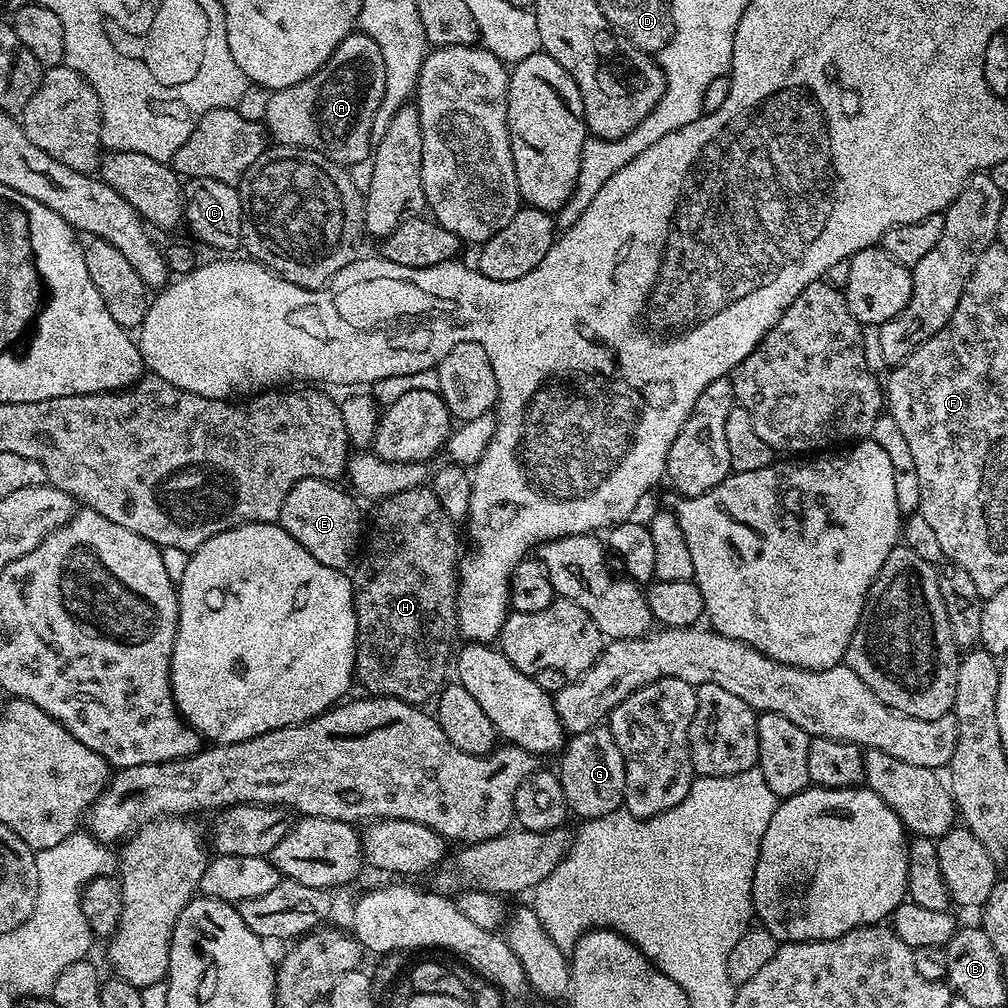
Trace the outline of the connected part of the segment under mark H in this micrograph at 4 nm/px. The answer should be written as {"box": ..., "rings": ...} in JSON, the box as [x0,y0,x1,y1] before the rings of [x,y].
{"box":[350,484,462,706],"rings":[[[426,484],[387,496],[377,508],[376,517],[372,520],[372,533],[367,533],[362,555],[350,572],[352,608],[356,611],[354,676],[358,684],[365,688],[365,693],[424,706],[428,699],[429,703],[439,696],[441,688],[449,679],[450,661],[454,656],[452,639],[458,636],[456,598],[458,561],[462,551],[460,540],[456,537],[457,521]]]}

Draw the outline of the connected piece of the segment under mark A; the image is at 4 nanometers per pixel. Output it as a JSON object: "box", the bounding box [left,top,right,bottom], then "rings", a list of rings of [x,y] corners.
{"box":[263,30,386,166],"rings":[[[354,30],[334,50],[332,59],[319,68],[310,78],[298,82],[294,86],[277,88],[272,92],[270,107],[266,110],[263,123],[277,145],[289,144],[291,148],[309,148],[336,164],[360,166],[369,159],[374,148],[372,127],[374,114],[378,114],[378,102],[382,102],[382,94],[386,90],[386,66],[382,62],[382,50],[374,38],[365,32]]]}

